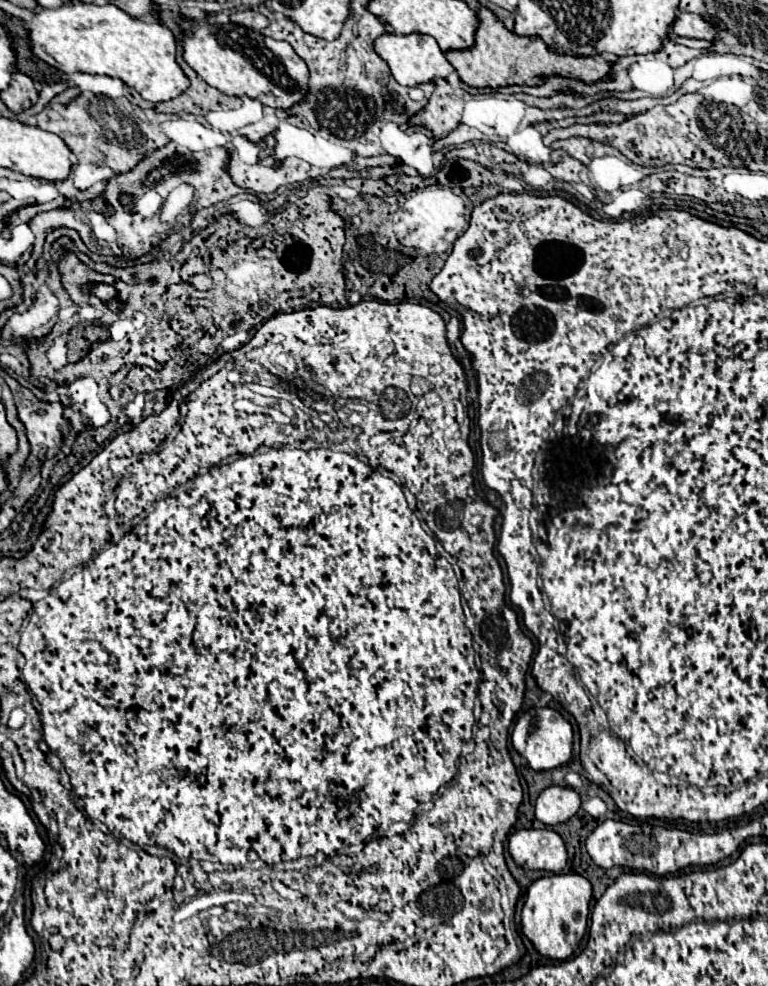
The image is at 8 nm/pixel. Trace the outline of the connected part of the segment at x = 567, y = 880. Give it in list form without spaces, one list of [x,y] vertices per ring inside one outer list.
[[[546,875],[528,887],[526,901],[520,913],[522,933],[530,939],[534,949],[550,959],[564,961],[580,945],[586,933],[588,905],[592,897],[592,885],[582,875]]]

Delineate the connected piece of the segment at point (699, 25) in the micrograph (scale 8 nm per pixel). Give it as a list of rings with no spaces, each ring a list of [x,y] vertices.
[[[678,13],[672,31],[680,37],[692,37],[692,39],[708,39],[714,41],[718,37],[716,27],[712,27],[712,23],[708,23],[706,19],[702,19],[700,15],[692,15],[692,13]]]

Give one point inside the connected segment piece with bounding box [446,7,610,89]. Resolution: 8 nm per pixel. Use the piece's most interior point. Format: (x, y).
(499, 58)

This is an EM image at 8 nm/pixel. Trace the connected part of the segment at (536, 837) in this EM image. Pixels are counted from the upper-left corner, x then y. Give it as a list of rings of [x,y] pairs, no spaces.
[[[520,829],[508,839],[508,851],[522,869],[560,873],[566,865],[566,847],[552,829]]]

